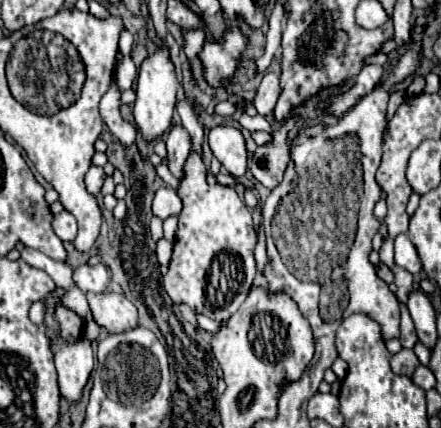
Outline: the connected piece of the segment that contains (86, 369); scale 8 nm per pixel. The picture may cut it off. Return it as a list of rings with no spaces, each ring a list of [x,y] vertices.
[[[51,293],[47,299],[47,317],[45,325],[49,329],[49,337],[53,337],[53,353],[55,353],[55,367],[57,367],[57,381],[59,381],[59,393],[65,401],[71,405],[77,403],[83,395],[83,389],[89,381],[89,375],[93,371],[93,351],[91,343],[83,337],[75,343],[63,343],[57,339],[57,323],[53,319],[53,305],[59,303],[55,293]]]

